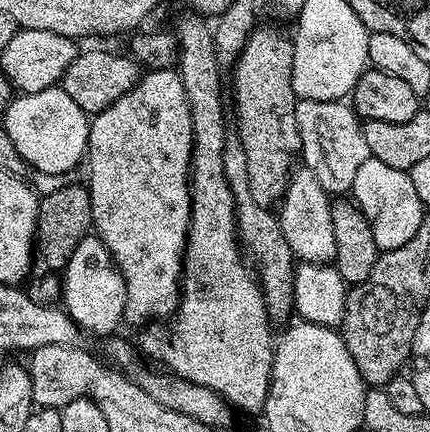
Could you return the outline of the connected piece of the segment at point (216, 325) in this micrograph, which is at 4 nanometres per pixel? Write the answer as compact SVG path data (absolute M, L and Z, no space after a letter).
M191 17L195 19L183 19L179 23L179 31L177 30L177 38L179 40L179 62L177 70L183 79L185 85L185 97L189 101L189 109L191 110L191 124L193 125L193 137L191 138L191 224L187 230L187 245L183 248L183 278L181 280L181 294L179 297L179 306L176 307L173 318L170 320L171 332L168 333L163 325L147 325L142 328L143 336L140 337L137 347L140 352L143 351L151 359L156 359L159 363L164 363L168 367L170 374L176 380L186 381L188 383L196 383L199 387L205 389L213 389L213 393L217 393L226 402L230 403L236 412L239 411L256 411L262 412L266 403L267 394L272 385L272 367L274 365L274 355L276 346L276 336L271 336L271 322L273 316L265 305L265 297L263 289L259 285L256 272L243 264L245 260L244 252L241 250L239 242L239 233L235 222L235 198L231 192L229 181L225 181L225 169L223 168L223 154L225 153L225 145L229 138L227 132L227 115L223 112L223 77L219 73L221 64L217 53L215 52L215 36L212 28L209 26L208 20L203 17Z

